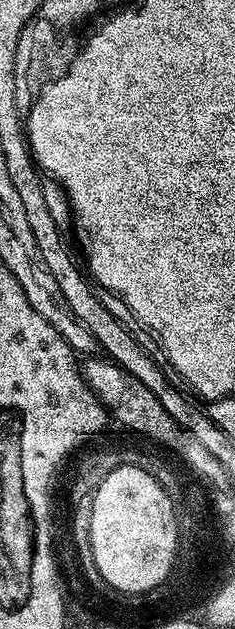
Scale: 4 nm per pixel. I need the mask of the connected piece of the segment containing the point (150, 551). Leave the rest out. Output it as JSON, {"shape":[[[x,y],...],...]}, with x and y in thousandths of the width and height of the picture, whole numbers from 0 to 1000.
{"shape":[[[494,744],[421,768],[387,806],[387,873],[404,901],[468,933],[549,946],[609,944],[719,916],[749,866],[740,835],[723,835],[723,803],[694,785],[668,762],[583,744]]]}

